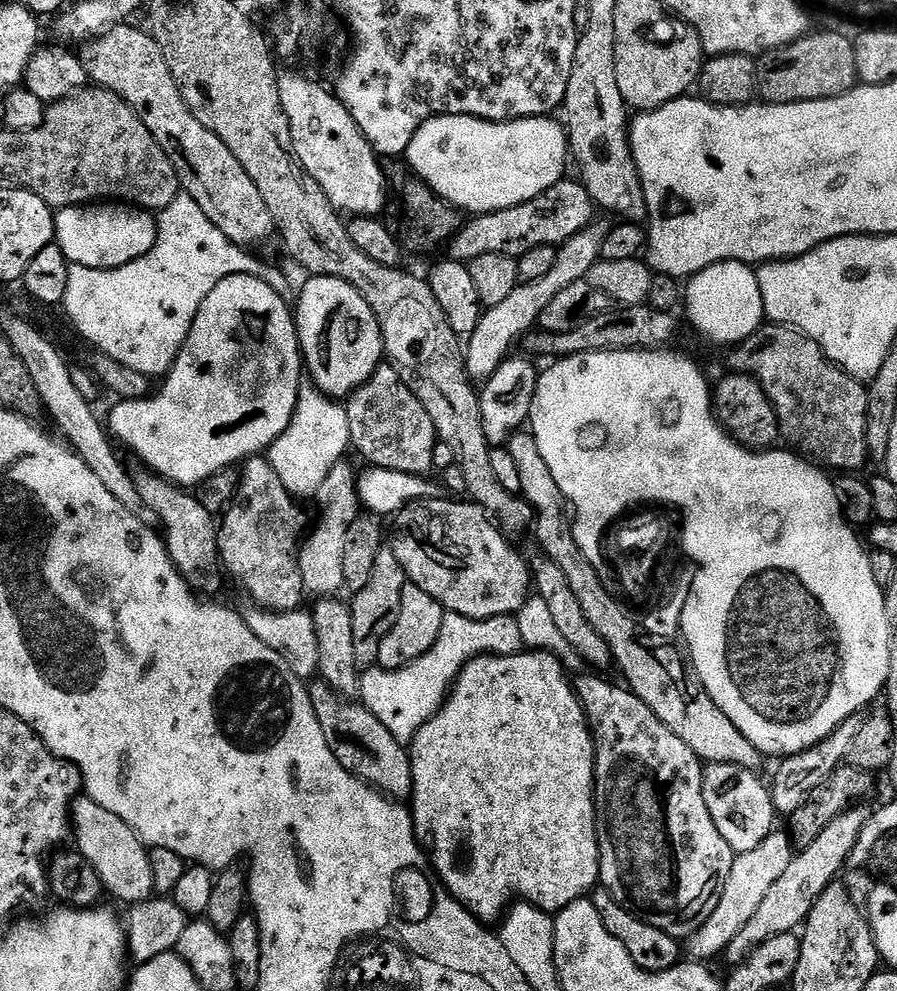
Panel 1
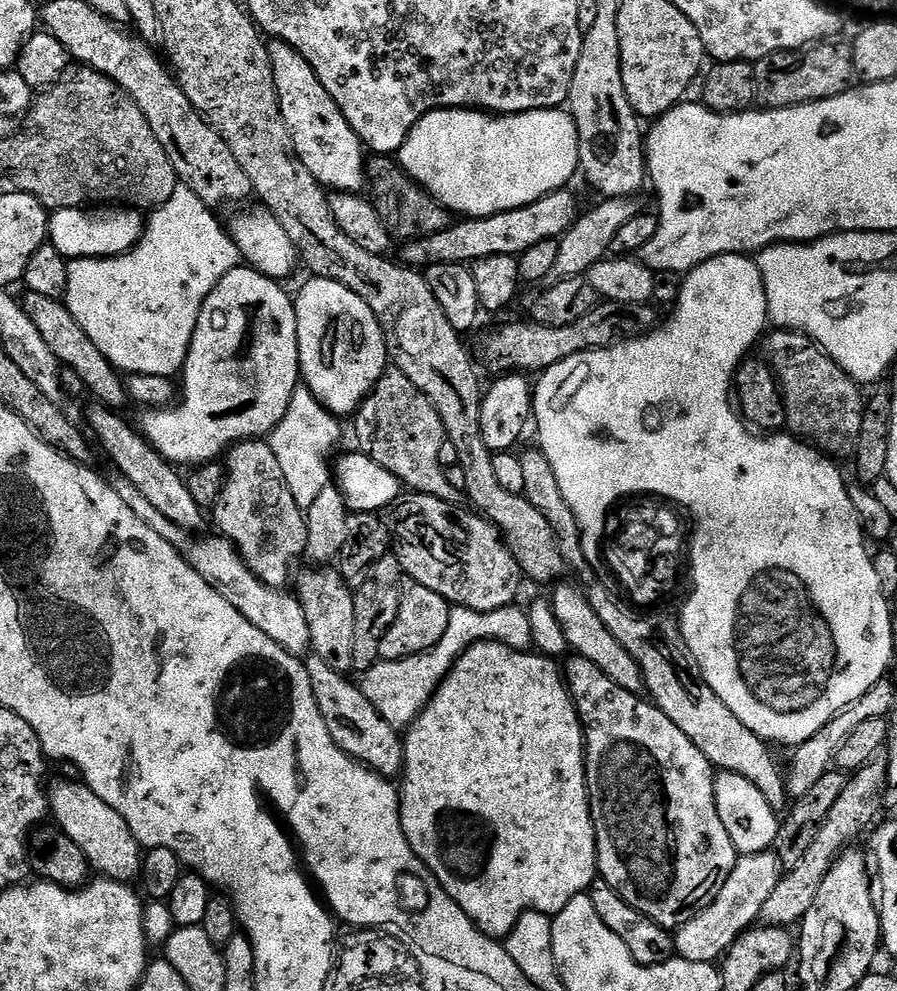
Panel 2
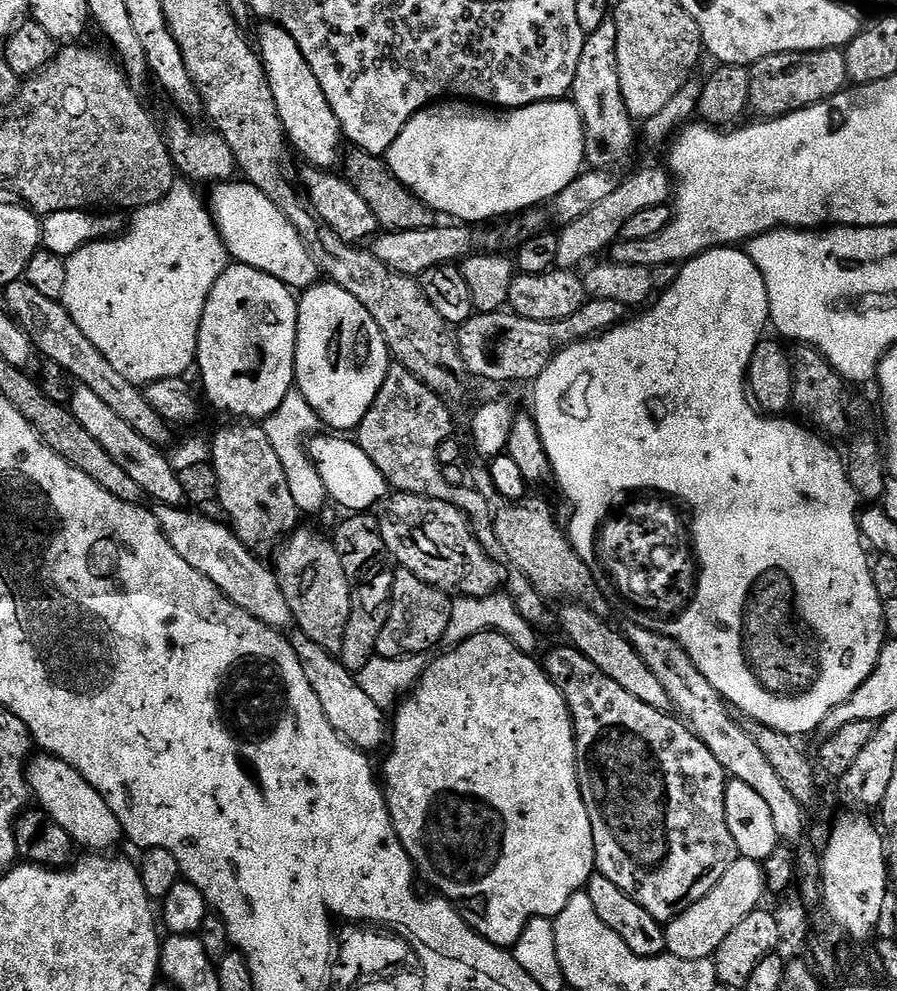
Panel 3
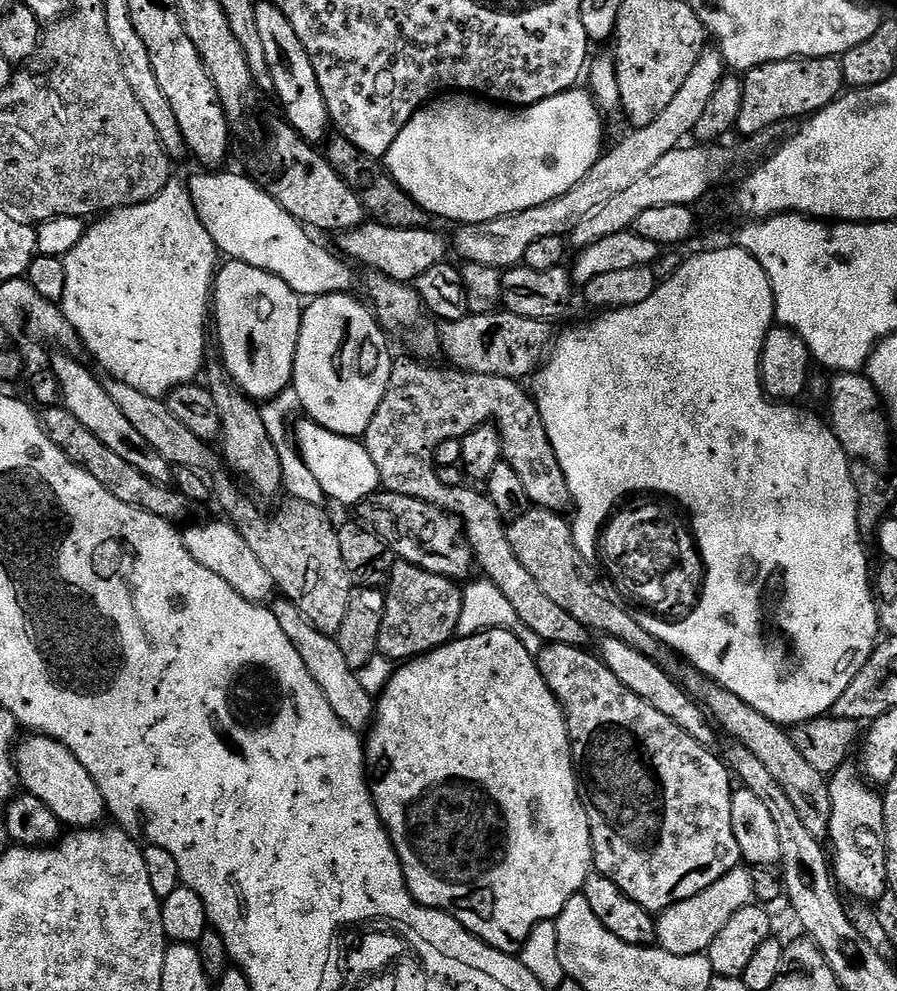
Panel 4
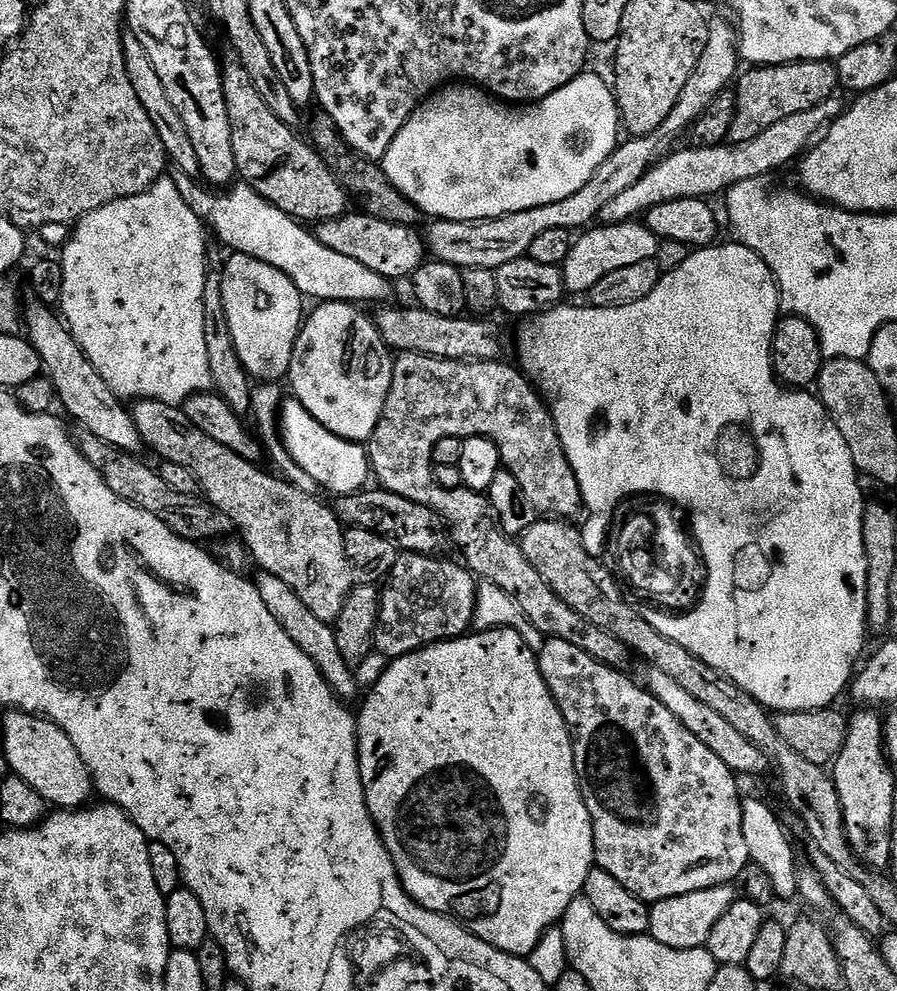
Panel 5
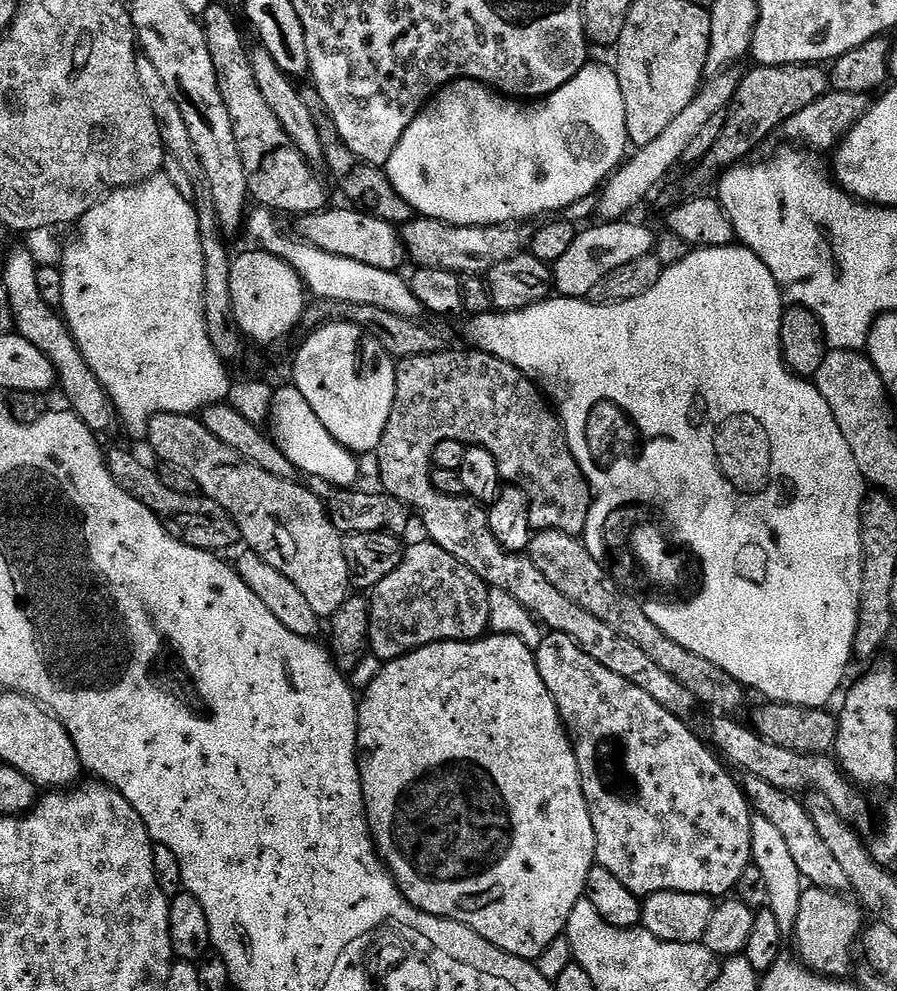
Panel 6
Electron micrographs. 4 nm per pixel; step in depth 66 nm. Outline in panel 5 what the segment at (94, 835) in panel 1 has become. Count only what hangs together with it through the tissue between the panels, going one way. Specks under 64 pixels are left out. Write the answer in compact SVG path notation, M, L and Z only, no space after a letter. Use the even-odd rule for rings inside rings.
M8 710L3 714L2 754L8 763L9 773L22 778L22 782L30 782L30 786L34 786L34 790L38 790L38 794L42 794L44 801L53 809L85 807L94 796L92 775L86 762L82 762L82 754L78 754L74 742L70 742L70 734L45 716L34 716L31 712L19 710Z

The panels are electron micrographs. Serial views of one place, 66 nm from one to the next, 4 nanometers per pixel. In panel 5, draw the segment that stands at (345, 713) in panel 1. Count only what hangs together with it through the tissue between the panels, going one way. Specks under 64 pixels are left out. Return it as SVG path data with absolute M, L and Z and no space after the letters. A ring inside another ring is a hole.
M263 570L257 571L257 573L257 576L254 576L254 583L258 594L262 594L262 602L266 602L266 610L270 610L270 614L274 614L274 618L278 618L282 630L286 630L286 634L290 634L290 638L294 638L294 642L298 642L298 650L302 650L302 654L306 654L312 659L314 666L318 666L318 670L326 678L332 691L341 700L352 702L356 692L358 693L356 674L338 651L335 627L322 622L322 618L317 618L302 603L302 598L298 598L298 594L294 594L294 590L290 590L290 586L286 586L286 582L282 582L282 578L274 578L274 574Z

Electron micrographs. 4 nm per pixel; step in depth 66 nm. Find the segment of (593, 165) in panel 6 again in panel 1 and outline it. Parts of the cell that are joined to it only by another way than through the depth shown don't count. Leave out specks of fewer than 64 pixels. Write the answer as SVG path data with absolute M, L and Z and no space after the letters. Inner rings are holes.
M431 116L412 135L406 163L421 180L435 190L453 208L468 214L506 210L538 198L550 186L565 179L564 167L570 164L568 133L559 119L528 116L524 120L480 120L476 116Z

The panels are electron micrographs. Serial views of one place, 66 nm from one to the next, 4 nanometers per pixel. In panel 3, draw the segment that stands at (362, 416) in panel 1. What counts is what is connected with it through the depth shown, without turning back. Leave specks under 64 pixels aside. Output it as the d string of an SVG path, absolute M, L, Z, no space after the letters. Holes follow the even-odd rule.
M399 366L389 367L386 382L382 386L382 390L378 390L378 398L374 402L374 406L370 406L366 418L362 418L354 440L388 480L389 489L434 498L438 502L446 502L450 506L462 510L468 515L468 520L472 524L478 542L486 549L488 555L493 558L503 557L504 550L502 542L498 542L498 534L495 530L496 518L492 511L491 500L482 498L482 494L478 494L476 489L471 486L463 488L450 486L450 482L446 482L444 477L444 470L438 458L438 450L442 446L442 442L453 435L452 412L448 408L451 408L449 401L443 400L410 370Z

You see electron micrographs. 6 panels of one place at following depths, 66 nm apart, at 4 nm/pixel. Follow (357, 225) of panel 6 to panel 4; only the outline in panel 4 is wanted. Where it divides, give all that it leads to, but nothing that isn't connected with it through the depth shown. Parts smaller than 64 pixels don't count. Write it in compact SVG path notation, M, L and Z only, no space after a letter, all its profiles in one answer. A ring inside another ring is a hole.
M365 222L357 228L351 228L339 233L335 237L335 247L345 257L350 256L360 264L365 264L365 269L386 274L403 284L412 284L430 266L438 266L445 263L446 254L449 255L449 241L443 240L436 232L431 232L431 227L423 228L391 228L375 222Z

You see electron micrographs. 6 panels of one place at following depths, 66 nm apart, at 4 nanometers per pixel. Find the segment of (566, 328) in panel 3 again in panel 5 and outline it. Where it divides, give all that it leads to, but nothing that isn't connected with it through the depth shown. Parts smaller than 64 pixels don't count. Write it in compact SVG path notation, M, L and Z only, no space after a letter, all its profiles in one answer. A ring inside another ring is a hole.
M380 306L375 309L374 323L376 329L380 331L380 337L384 339L384 345L388 347L393 353L399 354L401 352L417 352L423 356L433 356L434 358L442 358L443 360L500 360L504 352L504 336L500 333L500 328L496 324L491 324L493 321L488 318L461 318L455 316L454 318L442 318L442 314L430 314L430 310L419 306L411 306L412 308L388 308L392 306Z

